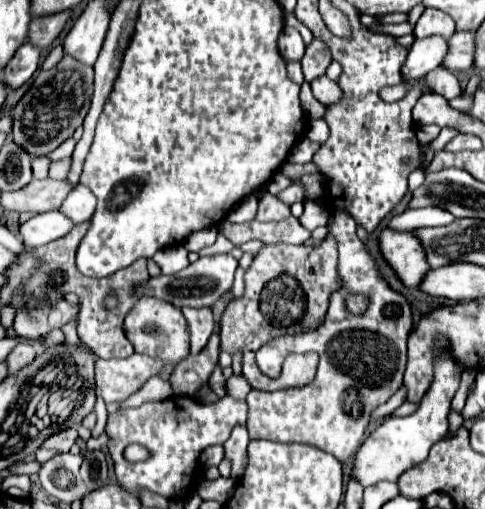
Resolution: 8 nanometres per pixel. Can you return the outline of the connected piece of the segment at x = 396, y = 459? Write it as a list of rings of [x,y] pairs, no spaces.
[[[443,355],[435,363],[435,379],[433,379],[429,391],[425,393],[419,409],[415,413],[407,415],[407,417],[387,417],[363,441],[363,445],[355,453],[355,463],[353,463],[351,477],[361,487],[369,487],[369,485],[375,485],[379,481],[397,481],[397,477],[401,473],[405,473],[407,469],[423,463],[427,459],[433,443],[441,441],[447,433],[449,407],[451,407],[453,395],[459,389],[459,383],[461,383],[461,371],[455,367],[455,363],[451,363],[451,359],[447,355]]]

